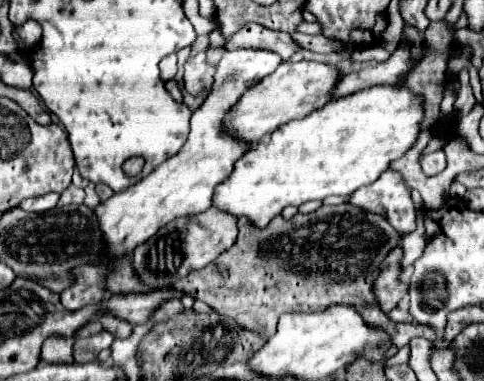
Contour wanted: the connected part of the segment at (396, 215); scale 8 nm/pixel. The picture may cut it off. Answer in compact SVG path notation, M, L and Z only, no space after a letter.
M393 169L385 171L381 179L369 187L361 187L357 193L353 193L349 203L385 215L401 235L415 231L415 207L411 201L411 189Z

